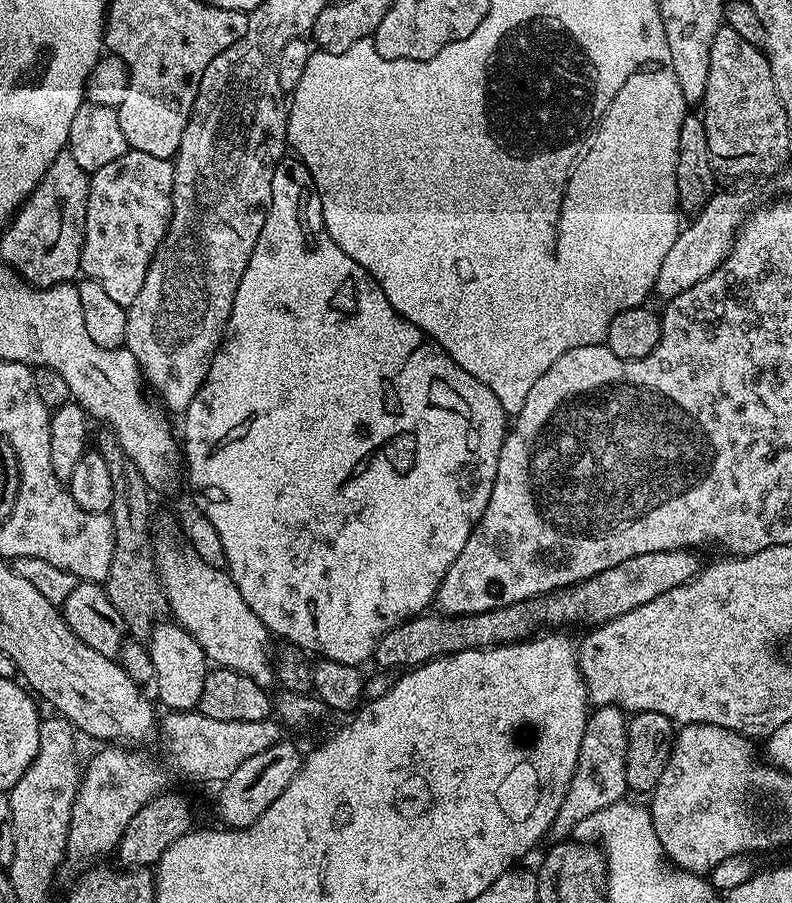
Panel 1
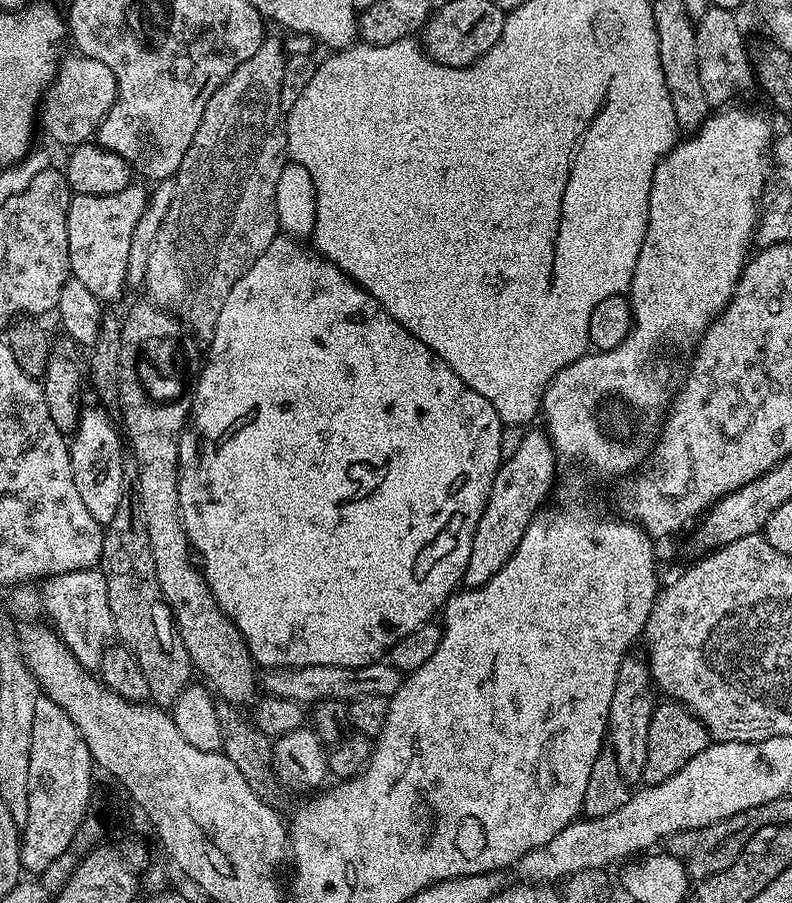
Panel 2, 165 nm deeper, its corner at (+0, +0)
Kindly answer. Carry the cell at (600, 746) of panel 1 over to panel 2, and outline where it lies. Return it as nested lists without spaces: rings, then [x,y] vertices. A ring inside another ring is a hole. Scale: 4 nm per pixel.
[[[629,655],[618,670],[618,682],[614,686],[614,698],[610,698],[607,739],[611,747],[618,750],[622,775],[629,782],[643,781],[646,766],[646,738],[650,734],[650,718],[658,703],[654,691],[652,674],[648,670],[647,659]]]

